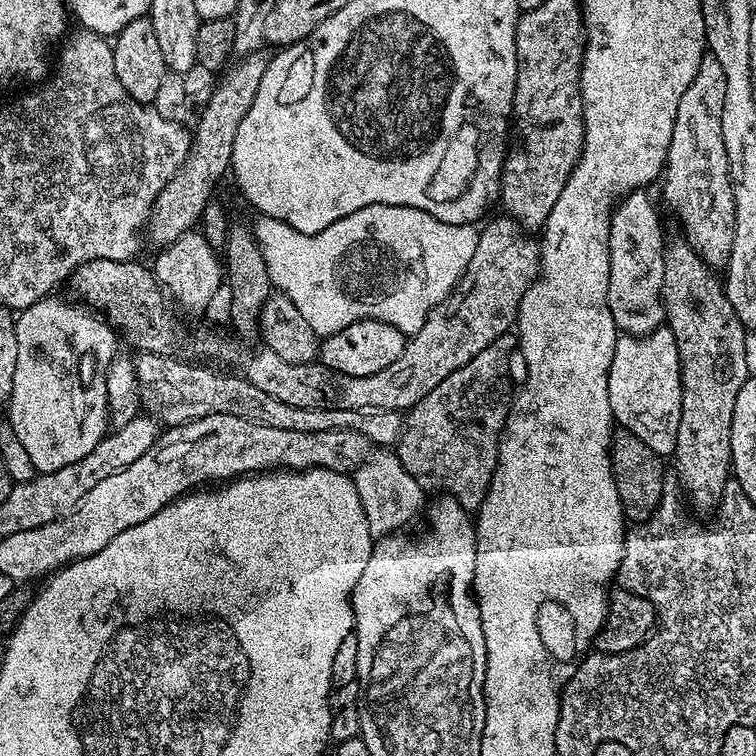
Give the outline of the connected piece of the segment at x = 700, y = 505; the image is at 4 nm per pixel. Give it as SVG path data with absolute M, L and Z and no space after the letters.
M683 238L667 241L660 296L664 300L666 327L674 334L674 342L678 346L682 382L682 418L678 422L678 442L674 453L675 475L691 507L693 504L698 511L711 513L719 505L724 483L730 479L732 472L734 402L738 402L738 390L742 390L750 375L746 364L746 329L742 322L738 322L738 314L734 314L734 306L730 306L726 298L721 277Z

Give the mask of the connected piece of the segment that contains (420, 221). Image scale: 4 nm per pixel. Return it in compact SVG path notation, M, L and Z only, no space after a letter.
M375 204L374 206L366 206L362 210L354 210L354 214L346 214L346 218L338 218L338 222L326 226L326 230L322 230L318 234L302 234L298 230L286 226L286 222L282 222L278 218L257 215L255 219L256 224L251 225L251 230L262 252L262 258L266 262L271 287L279 295L290 298L290 302L294 302L298 314L302 314L302 318L306 318L306 326L310 326L310 330L314 330L317 337L320 338L330 334L338 334L338 330L342 330L359 320L378 320L381 324L394 326L398 331L403 332L405 337L410 338L415 332L422 330L422 326L428 320L430 310L434 310L434 306L438 306L451 294L453 286L462 278L466 266L470 266L470 258L474 258L474 250L478 247L478 238L480 237L476 224L442 222L417 208L390 206L389 204Z

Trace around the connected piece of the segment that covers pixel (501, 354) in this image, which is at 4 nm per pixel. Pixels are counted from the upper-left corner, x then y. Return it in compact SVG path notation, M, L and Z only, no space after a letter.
M512 332L496 336L466 366L454 370L450 378L442 378L426 398L407 409L404 428L394 445L402 466L425 493L447 494L469 514L482 506L496 469L500 436L514 395L508 363L517 348L518 340Z

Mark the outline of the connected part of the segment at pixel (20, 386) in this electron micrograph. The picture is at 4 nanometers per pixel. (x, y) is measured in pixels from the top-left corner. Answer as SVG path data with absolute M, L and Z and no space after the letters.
M45 298L31 304L16 316L18 370L14 370L14 390L10 401L10 423L14 434L18 434L18 442L22 442L22 447L30 453L30 462L34 462L40 474L62 470L62 466L70 466L86 458L86 454L90 454L90 450L94 450L94 446L98 446L100 439L109 431L106 394L102 390L84 392L80 385L80 356L93 352L108 362L117 351L116 340L118 344L116 329L91 308L80 302L71 304L68 300L52 299L56 298Z

